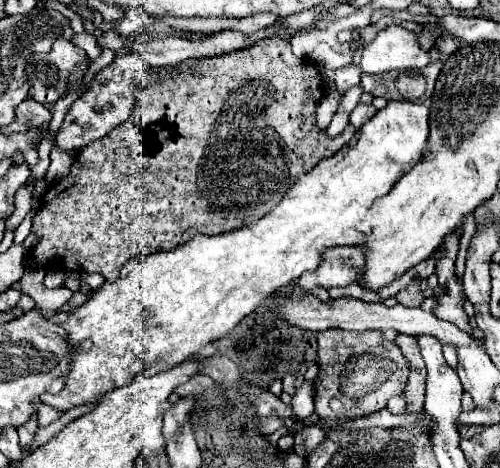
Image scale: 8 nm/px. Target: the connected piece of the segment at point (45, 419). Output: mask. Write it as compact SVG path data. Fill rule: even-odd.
M39 402L37 404L37 421L40 427L48 426L54 420L57 420L62 416L64 412L60 412L47 404Z

